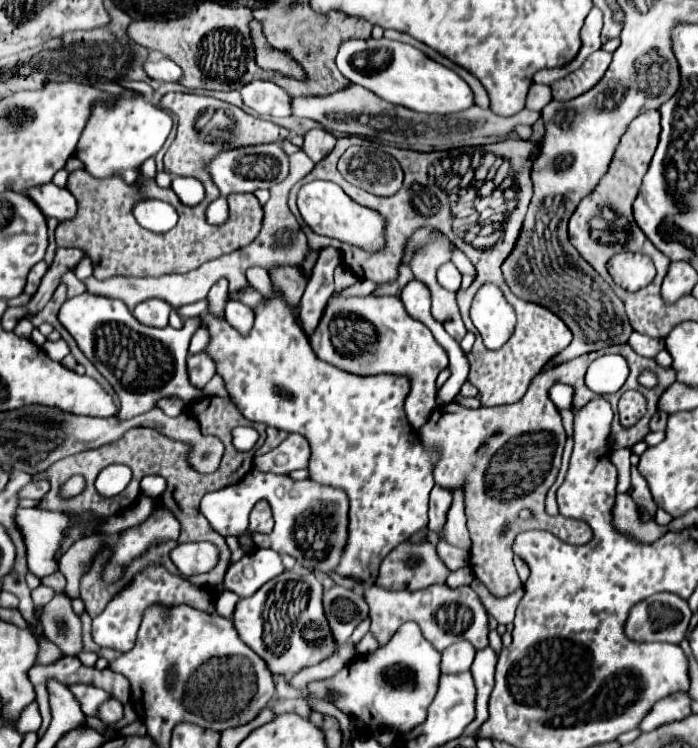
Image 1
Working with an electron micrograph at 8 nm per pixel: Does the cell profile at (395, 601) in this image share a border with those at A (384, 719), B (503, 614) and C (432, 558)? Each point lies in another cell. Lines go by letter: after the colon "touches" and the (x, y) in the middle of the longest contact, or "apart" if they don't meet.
A: touches (421, 633)
B: touches (479, 598)
C: touches (408, 589)

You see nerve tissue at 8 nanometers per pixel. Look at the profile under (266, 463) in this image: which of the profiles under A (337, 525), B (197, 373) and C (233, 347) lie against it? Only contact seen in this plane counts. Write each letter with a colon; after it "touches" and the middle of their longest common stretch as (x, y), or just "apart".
A: touches (270, 472)
B: apart
C: touches (307, 443)

